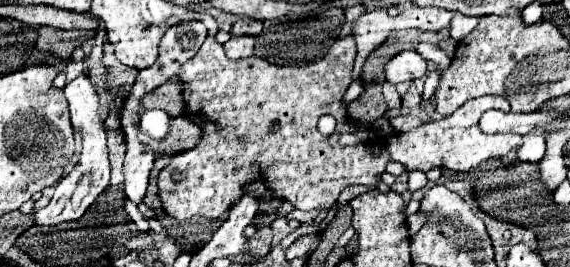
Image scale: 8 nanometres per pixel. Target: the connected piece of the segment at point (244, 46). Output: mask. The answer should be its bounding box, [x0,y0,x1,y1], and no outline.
[224,36,254,60]

